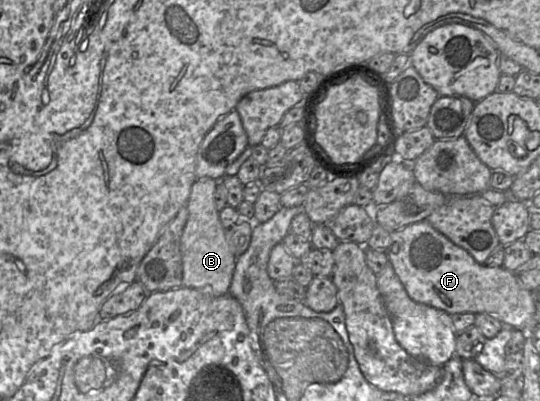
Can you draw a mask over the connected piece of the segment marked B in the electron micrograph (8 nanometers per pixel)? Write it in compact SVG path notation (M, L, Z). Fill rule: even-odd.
M203 177L193 183L184 205L188 209L188 219L180 238L181 286L210 292L216 296L228 293L237 259L225 235L220 212L215 206L214 194L218 182L219 180Z

